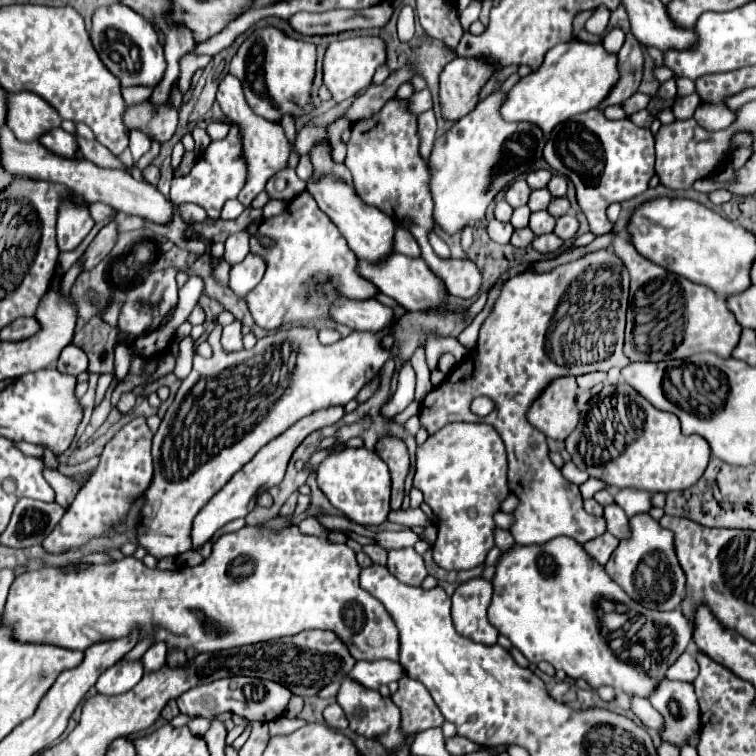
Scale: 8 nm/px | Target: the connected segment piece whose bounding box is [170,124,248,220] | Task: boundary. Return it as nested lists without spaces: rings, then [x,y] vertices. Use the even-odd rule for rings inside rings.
[[[230,124],[228,136],[222,140],[210,142],[210,146],[200,154],[200,158],[196,160],[196,164],[186,176],[172,178],[170,200],[174,204],[180,204],[180,202],[200,204],[208,212],[208,218],[216,220],[220,218],[220,210],[224,202],[230,198],[236,198],[238,192],[244,188],[246,176],[248,176],[248,166],[246,166],[244,148],[242,148],[242,130],[238,124]]]

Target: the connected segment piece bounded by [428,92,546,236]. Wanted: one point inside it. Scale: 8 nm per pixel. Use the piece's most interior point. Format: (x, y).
(480, 154)

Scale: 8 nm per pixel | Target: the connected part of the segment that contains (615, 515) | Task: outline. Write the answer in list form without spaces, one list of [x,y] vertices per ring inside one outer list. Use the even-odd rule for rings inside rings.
[[[618,504],[604,506],[604,518],[606,518],[606,528],[610,534],[614,534],[620,540],[628,538],[628,534],[630,534],[628,516],[624,514],[624,510]]]

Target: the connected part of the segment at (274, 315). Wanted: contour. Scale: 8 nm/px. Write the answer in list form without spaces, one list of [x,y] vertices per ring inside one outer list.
[[[308,190],[290,200],[282,214],[264,220],[258,234],[276,240],[274,248],[264,248],[258,236],[250,238],[250,252],[266,262],[262,282],[246,294],[248,310],[260,328],[276,330],[290,322],[332,320],[330,310],[340,298],[370,300],[380,294],[380,290],[358,272],[356,254]]]

